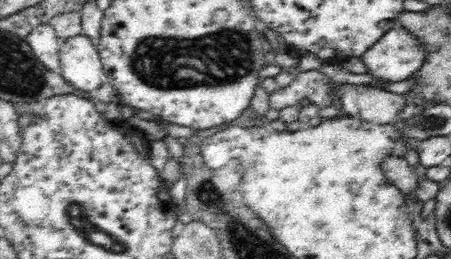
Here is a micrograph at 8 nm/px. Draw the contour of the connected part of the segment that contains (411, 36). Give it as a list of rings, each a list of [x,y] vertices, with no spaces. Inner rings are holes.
[[[399,25],[395,26],[382,35],[365,53],[362,55],[365,65],[369,67],[370,73],[385,78],[391,82],[400,82],[420,73],[421,69],[429,63],[431,59],[431,49],[427,42],[411,28]]]

